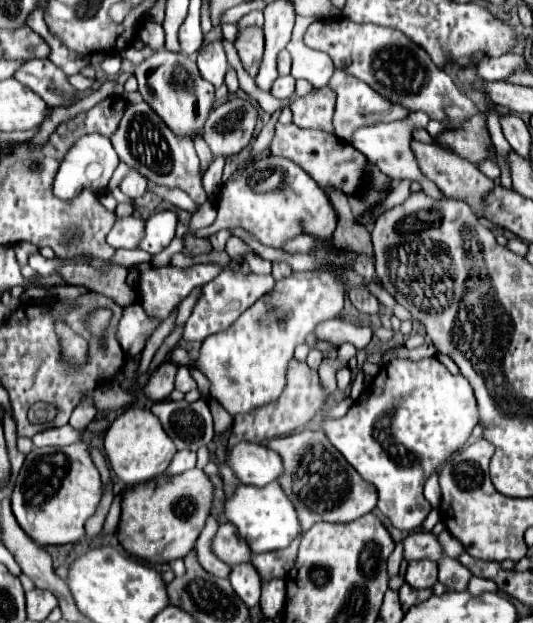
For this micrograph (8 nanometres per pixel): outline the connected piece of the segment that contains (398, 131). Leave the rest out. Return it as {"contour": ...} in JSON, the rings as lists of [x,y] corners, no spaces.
{"contour":[[[412,112],[410,114],[410,120],[398,120],[398,122],[390,122],[390,124],[374,124],[374,126],[364,126],[364,128],[358,128],[352,138],[350,138],[350,146],[354,146],[358,152],[362,152],[372,164],[376,164],[384,174],[388,174],[390,178],[394,180],[400,180],[400,178],[410,178],[410,180],[416,180],[420,182],[424,194],[428,194],[430,198],[434,200],[442,200],[442,192],[440,188],[436,188],[436,184],[432,180],[428,180],[418,164],[414,164],[414,156],[410,152],[410,140],[412,140],[412,130],[416,126],[426,126],[430,122],[430,116],[426,112]]]}

